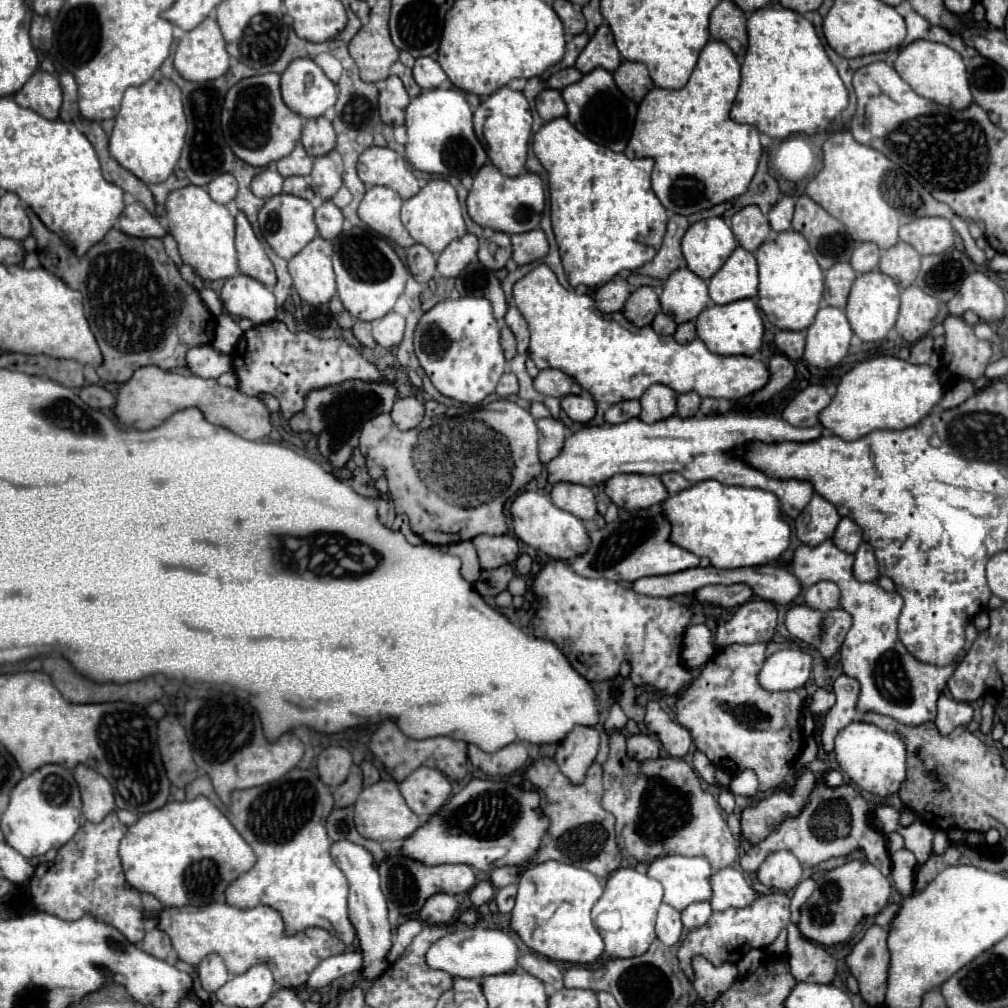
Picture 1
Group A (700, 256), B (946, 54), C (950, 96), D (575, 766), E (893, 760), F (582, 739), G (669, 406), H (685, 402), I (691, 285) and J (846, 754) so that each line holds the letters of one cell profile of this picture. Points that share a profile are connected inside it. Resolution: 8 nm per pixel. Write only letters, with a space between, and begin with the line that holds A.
A
B C
D F
E J
G
H
I

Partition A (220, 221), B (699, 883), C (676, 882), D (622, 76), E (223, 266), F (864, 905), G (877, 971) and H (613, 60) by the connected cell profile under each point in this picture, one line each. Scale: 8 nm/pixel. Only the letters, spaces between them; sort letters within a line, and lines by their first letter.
A E
B C
D
F
G
H

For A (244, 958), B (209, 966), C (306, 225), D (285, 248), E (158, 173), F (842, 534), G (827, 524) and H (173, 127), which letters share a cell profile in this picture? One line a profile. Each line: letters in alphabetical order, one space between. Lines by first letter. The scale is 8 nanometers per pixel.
A
B
C D
E H
F
G

